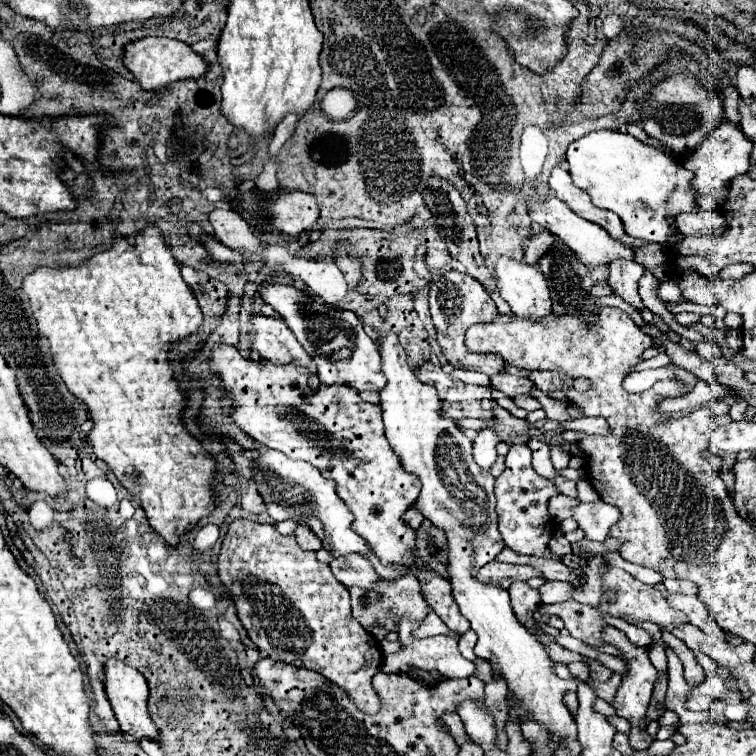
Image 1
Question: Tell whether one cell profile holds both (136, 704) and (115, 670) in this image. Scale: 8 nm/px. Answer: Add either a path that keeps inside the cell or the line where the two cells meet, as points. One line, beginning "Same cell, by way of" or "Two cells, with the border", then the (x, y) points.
Same cell, by way of (138, 702)

